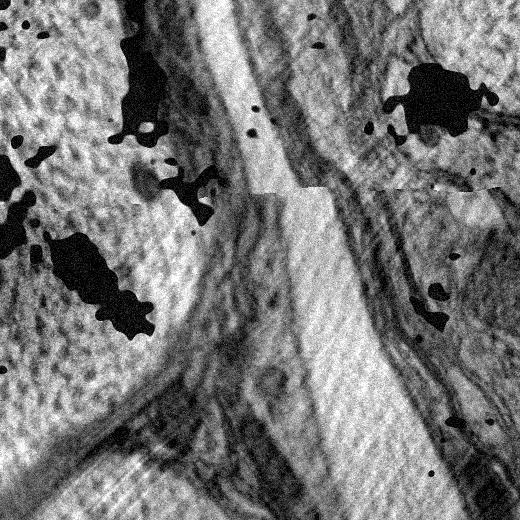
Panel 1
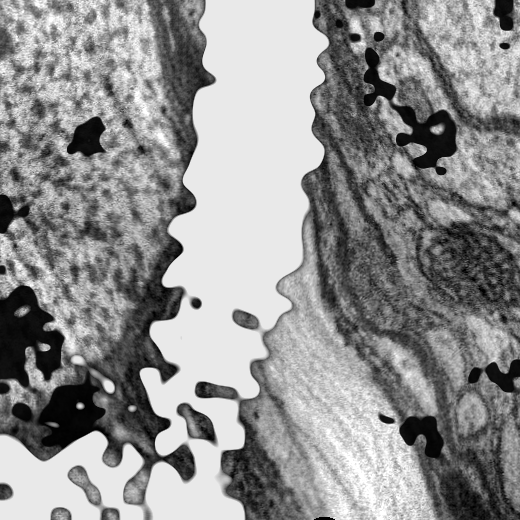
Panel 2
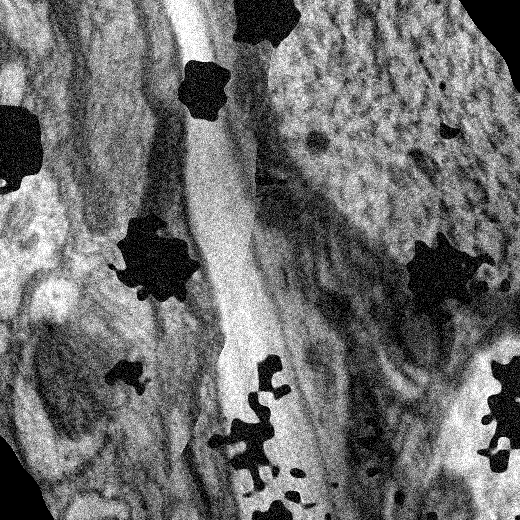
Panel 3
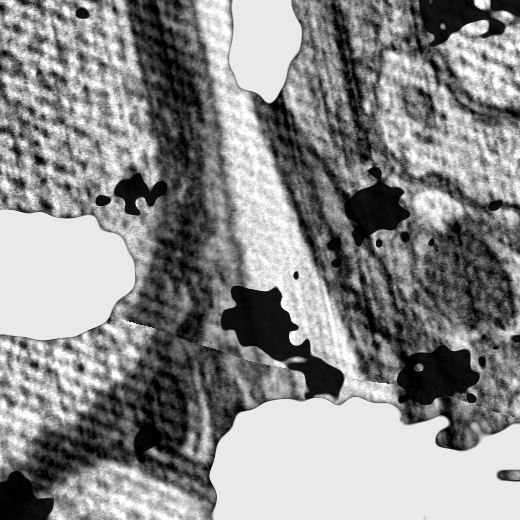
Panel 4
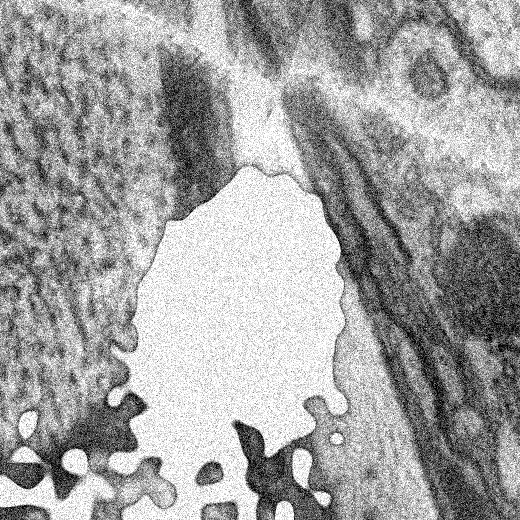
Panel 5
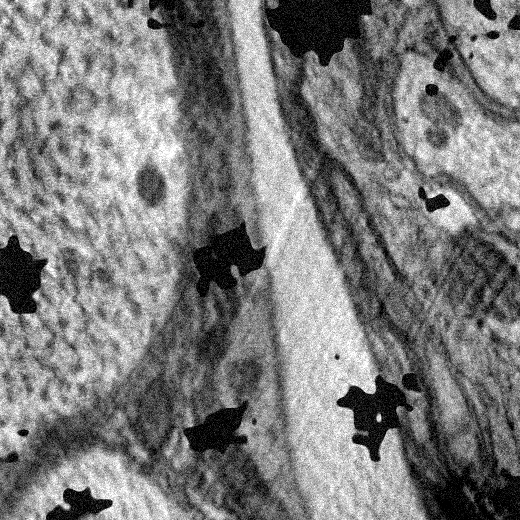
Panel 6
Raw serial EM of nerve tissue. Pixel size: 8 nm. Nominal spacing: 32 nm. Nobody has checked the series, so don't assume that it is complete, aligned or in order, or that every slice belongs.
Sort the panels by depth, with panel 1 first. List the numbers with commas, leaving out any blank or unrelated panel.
1, 6, 3, 4, 5, 2

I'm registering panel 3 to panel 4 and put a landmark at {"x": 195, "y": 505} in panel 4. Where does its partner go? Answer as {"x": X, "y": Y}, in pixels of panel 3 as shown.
{"x": 445, "y": 424}

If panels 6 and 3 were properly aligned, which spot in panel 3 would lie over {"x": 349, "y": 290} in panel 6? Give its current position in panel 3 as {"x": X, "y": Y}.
{"x": 216, "y": 319}

